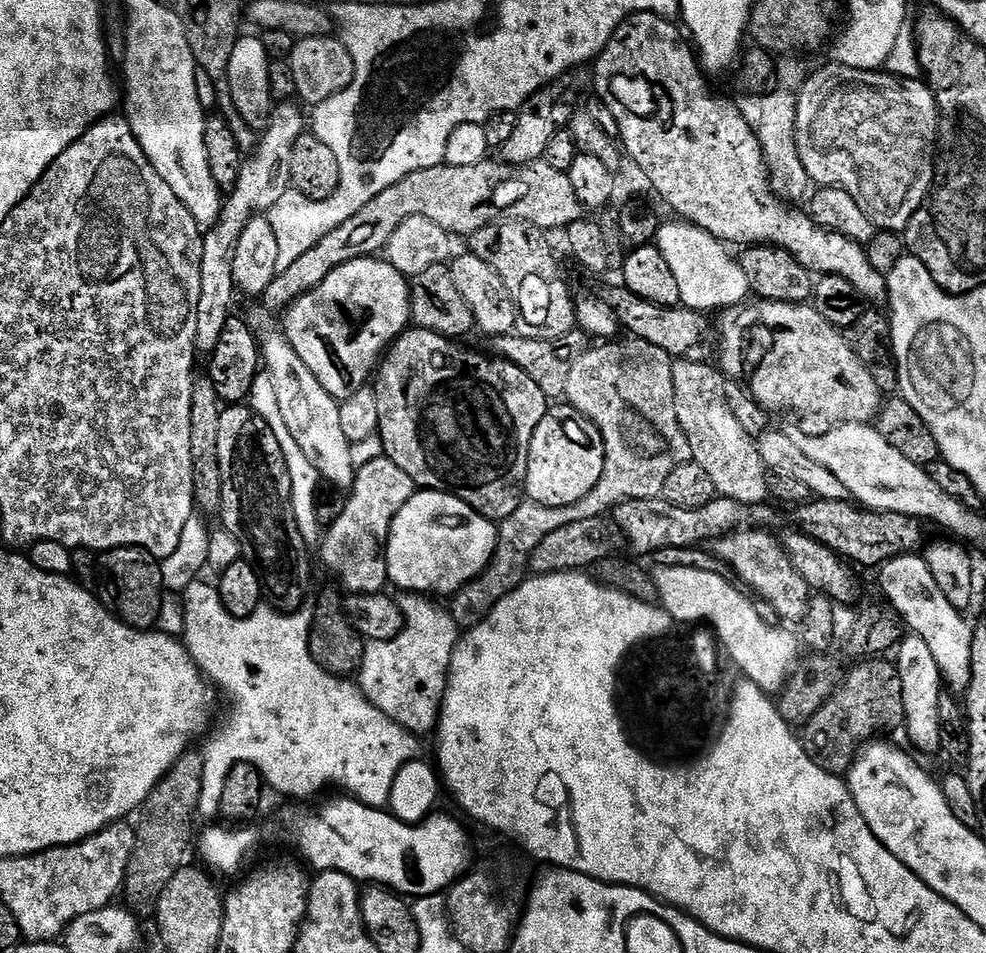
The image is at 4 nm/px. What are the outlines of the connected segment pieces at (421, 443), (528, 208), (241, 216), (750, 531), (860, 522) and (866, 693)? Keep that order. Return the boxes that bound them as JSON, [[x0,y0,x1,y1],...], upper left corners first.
[[374,326,550,522],[262,158,586,313],[195,101,306,354],[714,526,810,622],[795,498,925,569],[802,658,904,774]]

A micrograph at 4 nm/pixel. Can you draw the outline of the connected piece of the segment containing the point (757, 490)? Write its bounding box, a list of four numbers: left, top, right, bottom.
[672,358,770,504]

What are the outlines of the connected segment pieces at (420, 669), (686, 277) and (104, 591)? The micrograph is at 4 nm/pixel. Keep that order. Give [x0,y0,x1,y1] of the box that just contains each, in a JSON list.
[[358,594,462,737],[654,218,750,314],[98,548,166,630]]

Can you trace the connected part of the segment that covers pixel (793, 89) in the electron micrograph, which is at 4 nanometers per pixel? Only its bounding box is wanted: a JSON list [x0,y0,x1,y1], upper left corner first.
[756,58,811,203]

